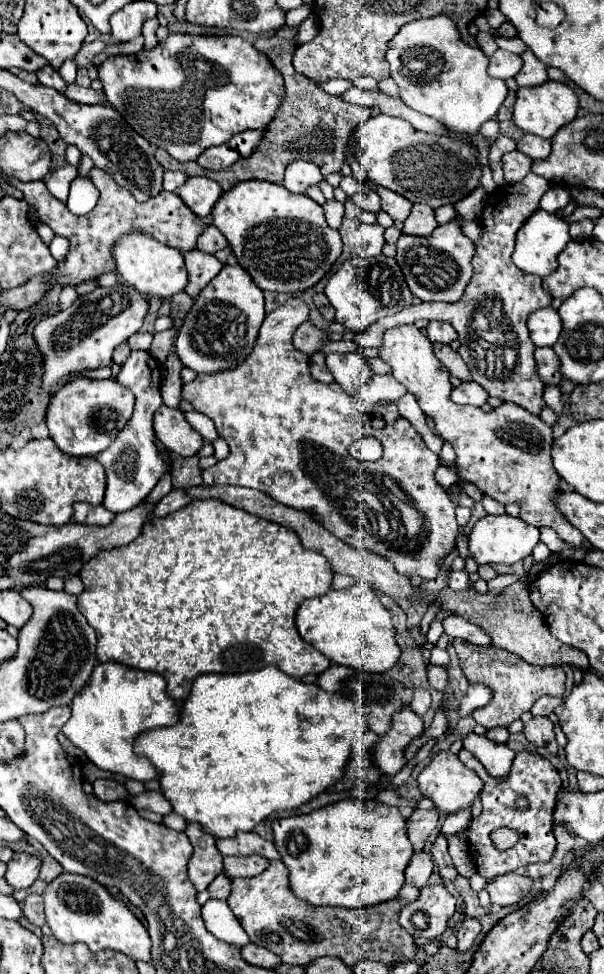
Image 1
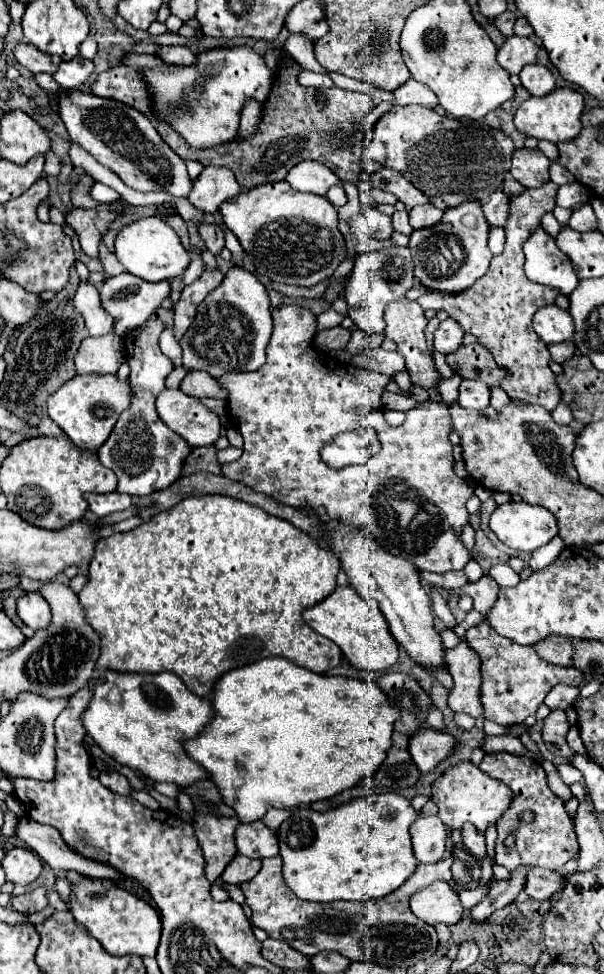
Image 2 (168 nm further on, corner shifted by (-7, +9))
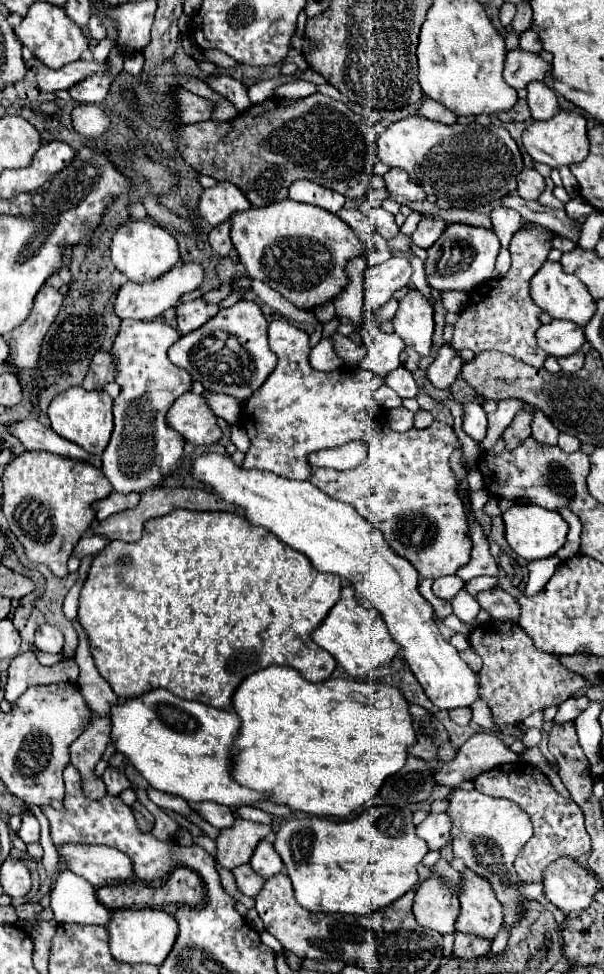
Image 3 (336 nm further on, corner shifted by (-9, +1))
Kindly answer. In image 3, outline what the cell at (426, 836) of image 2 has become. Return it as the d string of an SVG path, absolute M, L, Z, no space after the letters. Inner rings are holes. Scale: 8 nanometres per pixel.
M431 812L417 826L417 836L421 836L429 844L429 850L441 850L449 842L449 834L451 834L451 820L447 814Z

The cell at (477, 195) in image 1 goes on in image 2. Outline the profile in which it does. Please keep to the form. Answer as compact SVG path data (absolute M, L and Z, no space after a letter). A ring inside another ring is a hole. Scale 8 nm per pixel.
M479 200L463 202L455 208L449 208L443 214L443 222L431 228L413 230L409 250L415 264L415 278L431 290L441 290L449 294L471 288L489 270L489 262L493 256L487 248L487 230L489 224Z

